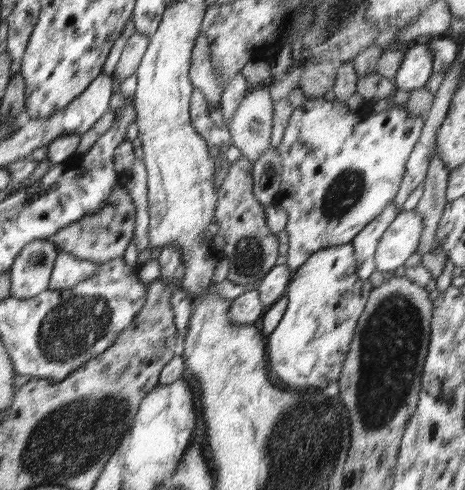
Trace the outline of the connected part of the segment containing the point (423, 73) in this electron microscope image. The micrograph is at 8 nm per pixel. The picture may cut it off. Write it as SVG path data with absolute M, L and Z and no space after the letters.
M426 40L404 47L400 68L392 79L397 90L411 91L422 88L432 76L433 52Z

